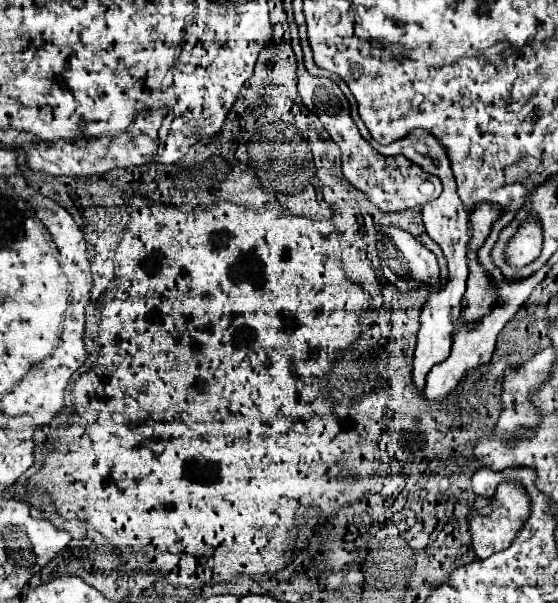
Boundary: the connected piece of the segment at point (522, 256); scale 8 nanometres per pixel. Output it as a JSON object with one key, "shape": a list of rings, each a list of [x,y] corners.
{"shape":[[[530,219],[522,223],[518,233],[510,239],[506,247],[506,255],[512,265],[522,267],[532,259],[536,259],[540,249],[542,249],[542,231],[540,231],[540,225]]]}

